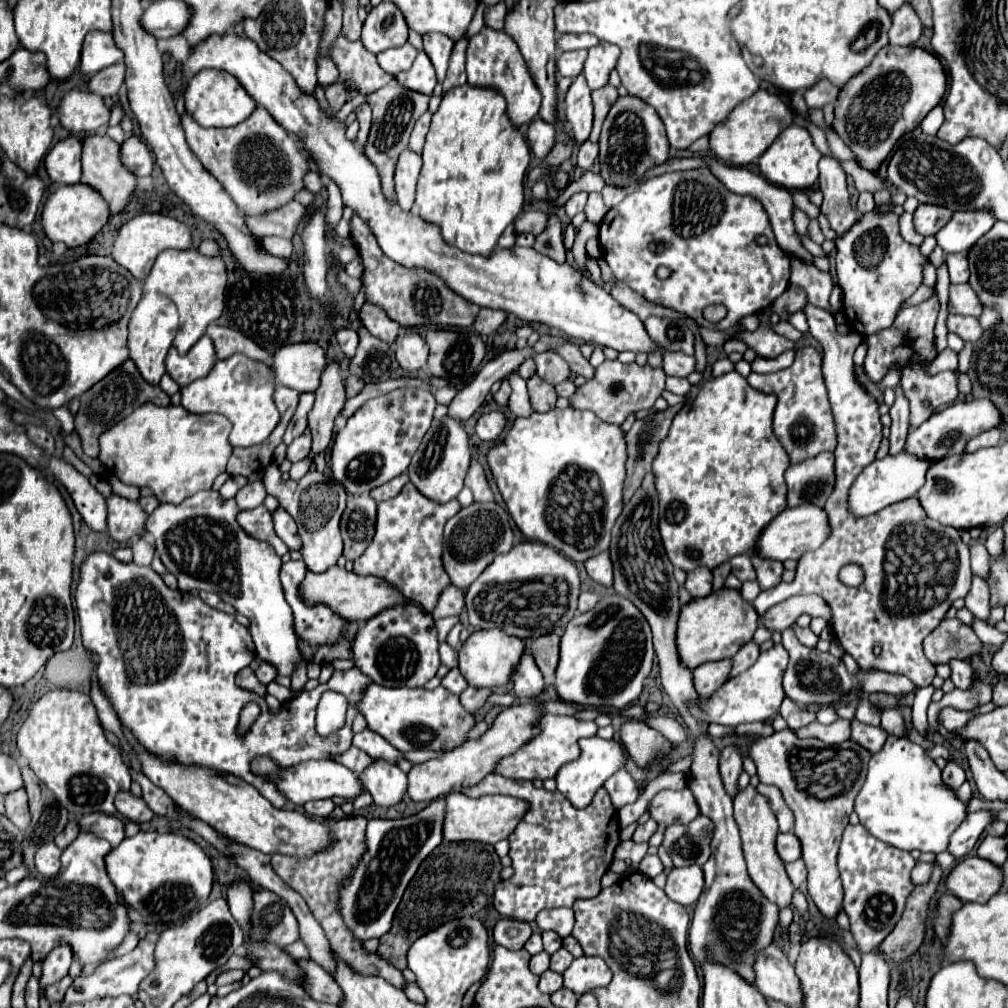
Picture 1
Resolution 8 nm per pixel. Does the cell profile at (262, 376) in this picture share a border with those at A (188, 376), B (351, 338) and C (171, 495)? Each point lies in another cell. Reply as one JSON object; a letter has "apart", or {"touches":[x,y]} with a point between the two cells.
{"A":{"touches":[200,376]},"B":"apart","C":{"touches":[212,413]}}

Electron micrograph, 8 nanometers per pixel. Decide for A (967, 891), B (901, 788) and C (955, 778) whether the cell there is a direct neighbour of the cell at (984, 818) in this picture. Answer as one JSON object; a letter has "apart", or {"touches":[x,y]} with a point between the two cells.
{"A":{"touches":[965,855]},"B":{"touches":[955,830]},"C":"apart"}

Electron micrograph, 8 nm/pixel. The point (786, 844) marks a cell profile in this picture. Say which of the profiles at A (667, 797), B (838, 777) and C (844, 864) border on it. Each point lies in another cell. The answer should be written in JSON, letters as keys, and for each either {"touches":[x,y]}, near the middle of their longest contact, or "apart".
{"A":"apart","B":{"touches":[799,842]},"C":"apart"}

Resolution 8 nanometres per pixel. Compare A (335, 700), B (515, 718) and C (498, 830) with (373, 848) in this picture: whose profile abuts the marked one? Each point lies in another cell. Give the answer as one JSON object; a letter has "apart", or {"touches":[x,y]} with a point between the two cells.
{"A":"apart","B":{"touches":[436,798]},"C":{"touches":[442,820]}}

